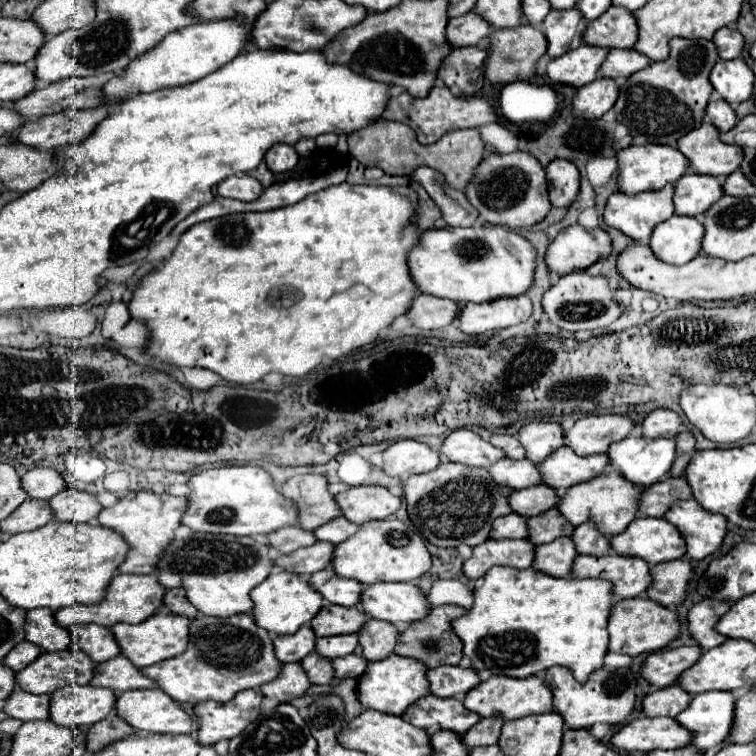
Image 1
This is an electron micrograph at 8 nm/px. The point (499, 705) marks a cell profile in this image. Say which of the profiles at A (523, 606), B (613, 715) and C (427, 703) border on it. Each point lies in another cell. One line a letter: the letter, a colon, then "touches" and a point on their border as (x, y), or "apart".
A: touches (510, 676)
B: touches (548, 689)
C: touches (469, 709)

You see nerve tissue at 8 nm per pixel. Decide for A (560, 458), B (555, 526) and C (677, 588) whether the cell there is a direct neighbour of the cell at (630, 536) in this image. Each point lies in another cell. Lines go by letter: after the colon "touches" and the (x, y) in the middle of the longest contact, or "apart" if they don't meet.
A: apart
B: apart
C: touches (667, 561)

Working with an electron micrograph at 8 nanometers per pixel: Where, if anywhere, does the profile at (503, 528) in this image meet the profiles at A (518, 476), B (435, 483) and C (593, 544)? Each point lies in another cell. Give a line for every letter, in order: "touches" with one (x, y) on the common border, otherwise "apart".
A: apart
B: touches (495, 519)
C: apart

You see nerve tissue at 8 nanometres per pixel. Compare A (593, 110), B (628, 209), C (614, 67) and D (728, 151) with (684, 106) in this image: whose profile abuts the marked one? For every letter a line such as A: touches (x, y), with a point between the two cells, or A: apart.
A: touches (617, 94)
B: apart
C: touches (636, 71)
D: touches (688, 132)

